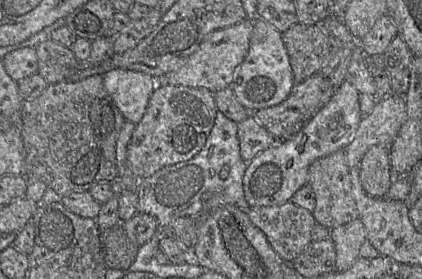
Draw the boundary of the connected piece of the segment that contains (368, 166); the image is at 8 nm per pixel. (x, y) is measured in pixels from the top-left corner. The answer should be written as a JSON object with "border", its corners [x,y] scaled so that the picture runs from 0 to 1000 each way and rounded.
{"border":[[[879,523],[855,573],[851,627],[855,663],[874,703],[915,703],[934,645],[924,595],[922,527]]]}

